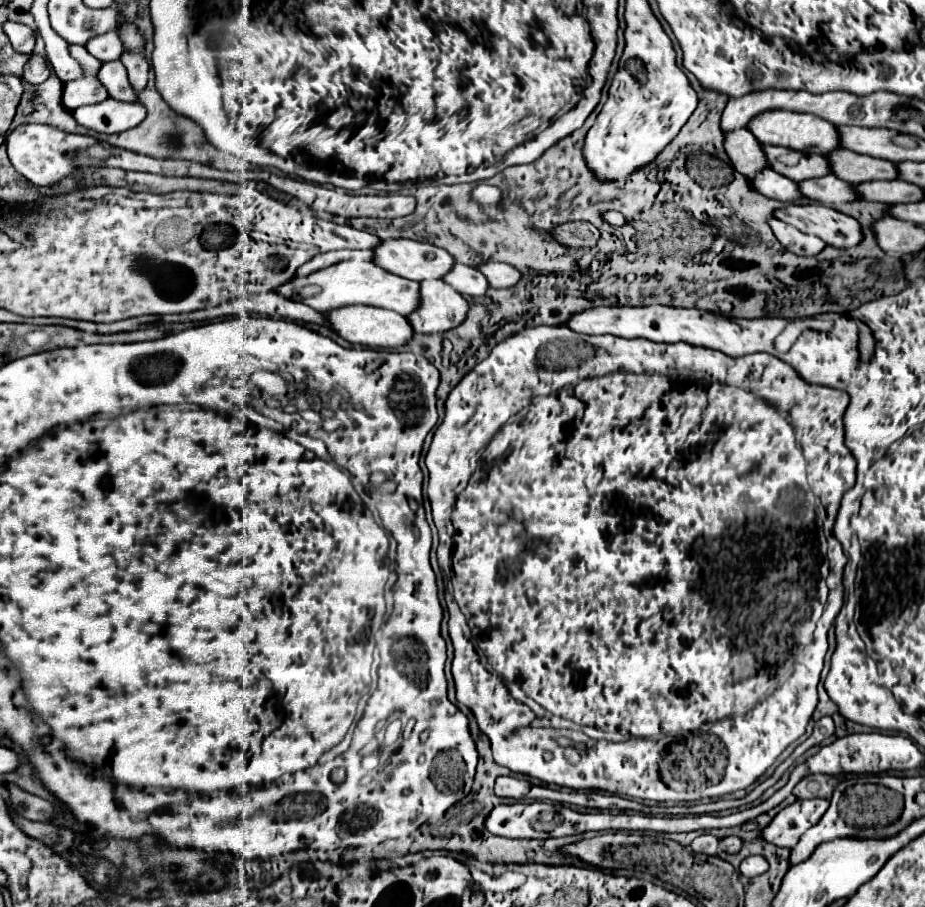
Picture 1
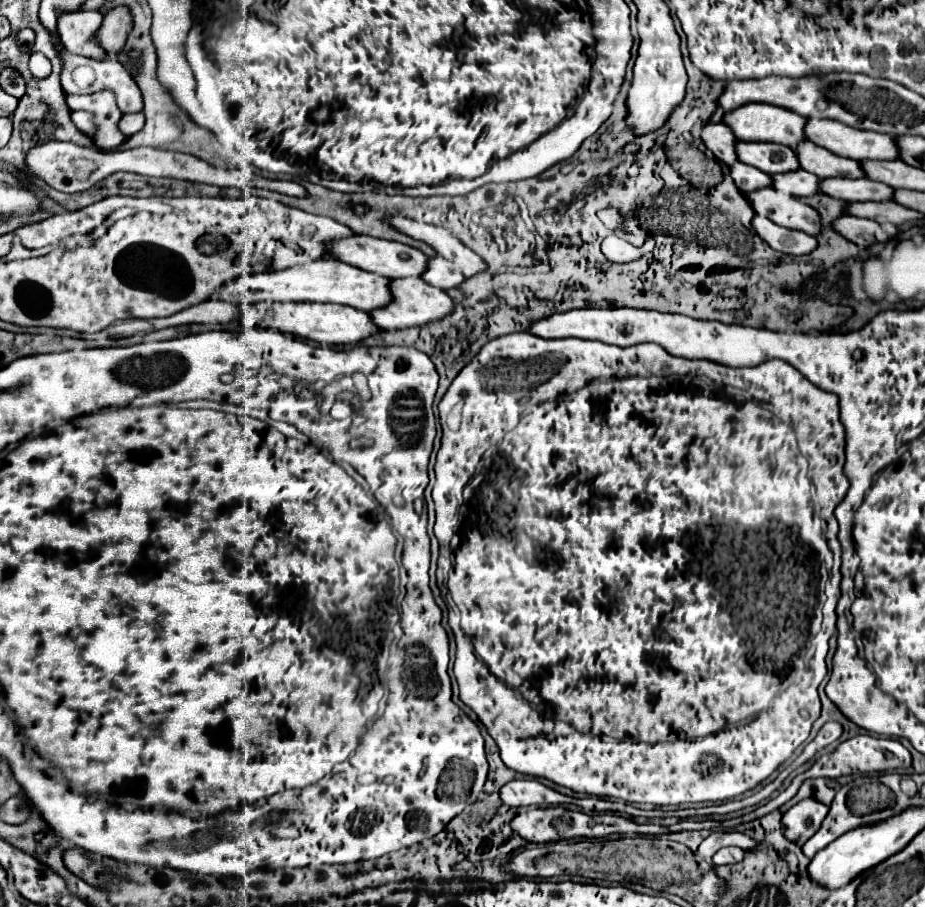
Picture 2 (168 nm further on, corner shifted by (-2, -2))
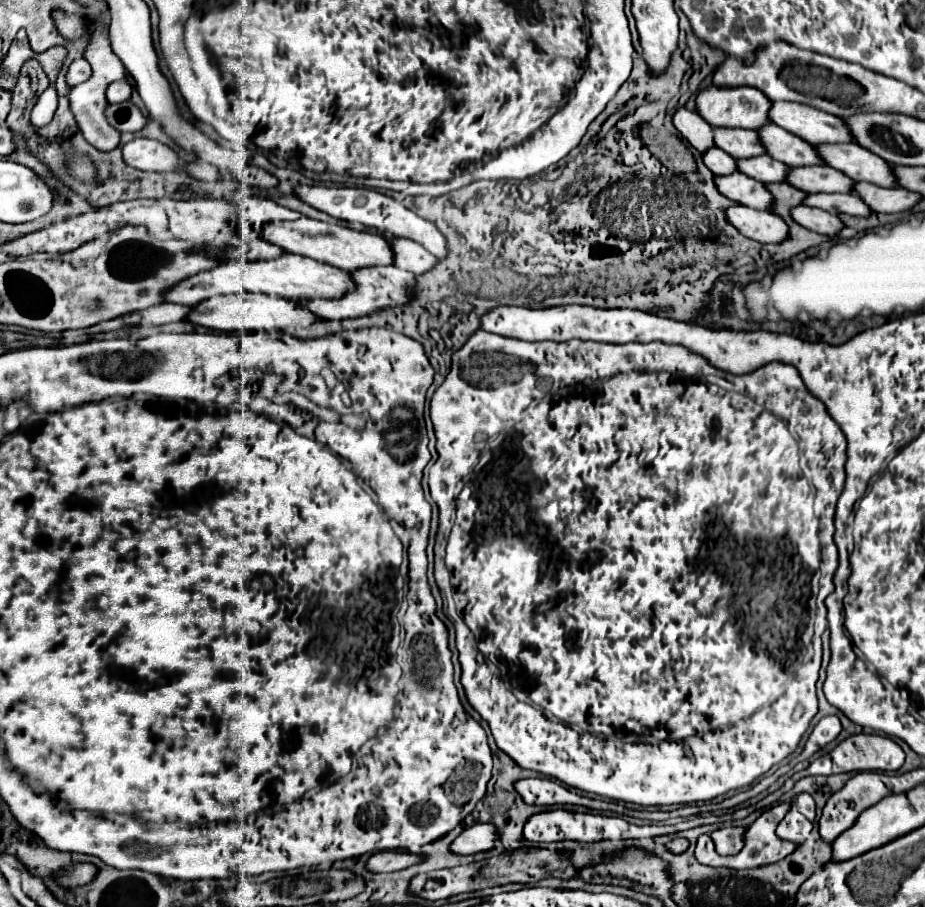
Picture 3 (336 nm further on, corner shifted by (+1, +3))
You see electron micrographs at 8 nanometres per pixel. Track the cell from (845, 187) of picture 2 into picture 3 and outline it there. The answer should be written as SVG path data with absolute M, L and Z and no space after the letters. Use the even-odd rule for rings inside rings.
M792 167L788 183L804 193L850 193L854 181L832 167Z

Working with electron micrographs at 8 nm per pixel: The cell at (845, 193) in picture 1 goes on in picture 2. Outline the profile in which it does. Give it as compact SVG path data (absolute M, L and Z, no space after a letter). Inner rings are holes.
M805 170L773 174L773 188L783 194L797 196L797 198L815 196L815 194L819 194L819 176L805 172Z

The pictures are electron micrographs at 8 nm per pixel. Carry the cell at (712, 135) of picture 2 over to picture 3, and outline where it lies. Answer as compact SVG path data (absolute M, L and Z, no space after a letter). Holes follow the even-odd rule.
M676 109L672 115L672 123L678 129L678 133L698 151L708 151L712 145L712 127L694 111L688 109Z

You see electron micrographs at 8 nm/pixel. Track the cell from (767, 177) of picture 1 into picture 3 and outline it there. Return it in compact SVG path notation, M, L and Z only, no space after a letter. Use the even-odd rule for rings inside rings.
M712 147L712 151L702 153L702 161L714 175L728 175L736 171L736 159L716 147Z

